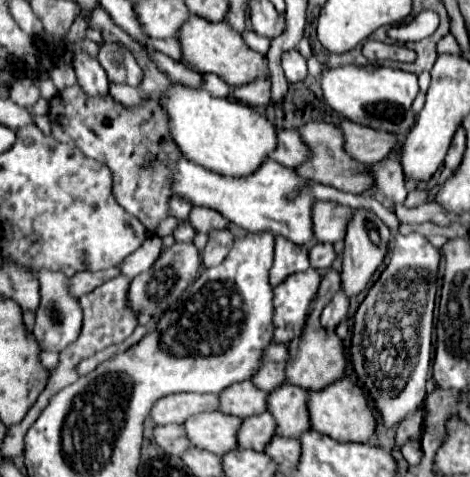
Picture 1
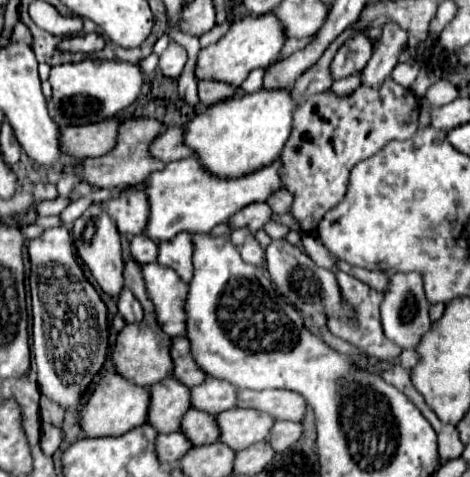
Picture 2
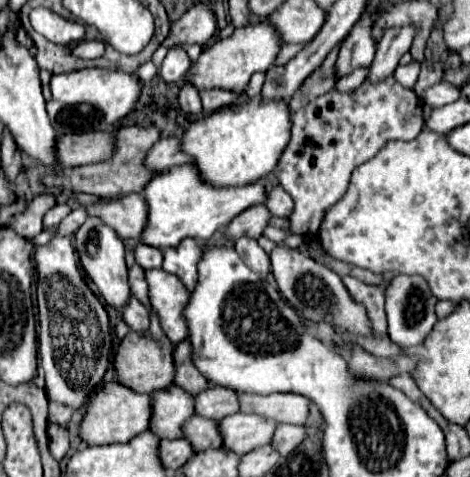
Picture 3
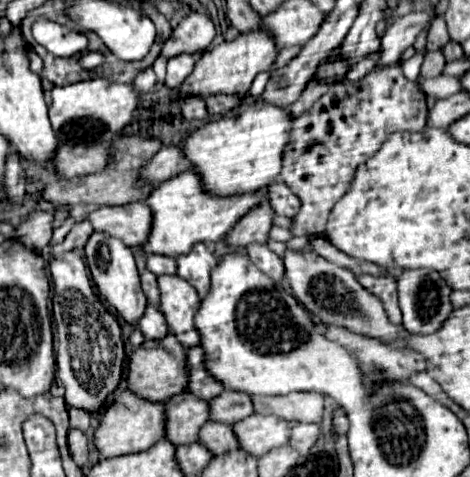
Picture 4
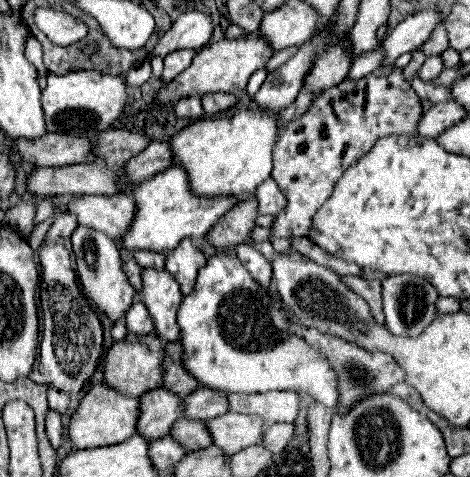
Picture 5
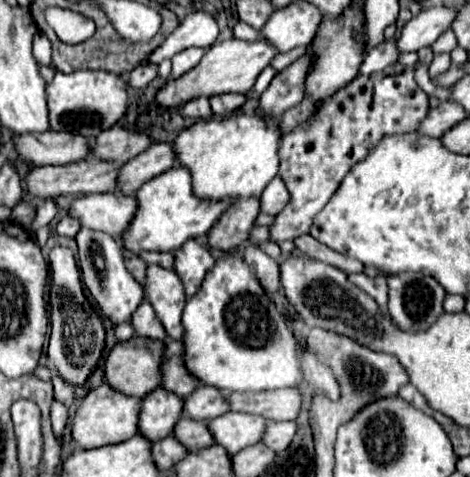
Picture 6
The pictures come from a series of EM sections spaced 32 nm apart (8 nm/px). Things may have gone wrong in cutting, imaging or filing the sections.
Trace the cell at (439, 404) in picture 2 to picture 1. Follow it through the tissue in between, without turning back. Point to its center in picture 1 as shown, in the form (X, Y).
(1, 344)

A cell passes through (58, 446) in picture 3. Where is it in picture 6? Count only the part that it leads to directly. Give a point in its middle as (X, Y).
(60, 415)

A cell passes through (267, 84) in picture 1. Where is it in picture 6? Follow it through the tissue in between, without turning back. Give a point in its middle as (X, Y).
(223, 105)

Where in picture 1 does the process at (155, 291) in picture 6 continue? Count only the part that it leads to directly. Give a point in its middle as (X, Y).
(290, 300)

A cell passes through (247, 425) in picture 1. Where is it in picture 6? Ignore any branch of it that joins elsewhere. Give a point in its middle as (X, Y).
(195, 435)

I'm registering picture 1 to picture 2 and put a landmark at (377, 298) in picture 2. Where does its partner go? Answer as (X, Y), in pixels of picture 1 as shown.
(86, 300)

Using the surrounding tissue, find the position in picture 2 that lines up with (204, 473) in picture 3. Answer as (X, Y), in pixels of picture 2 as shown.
(195, 468)

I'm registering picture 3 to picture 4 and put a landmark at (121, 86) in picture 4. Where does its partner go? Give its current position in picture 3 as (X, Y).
(118, 77)

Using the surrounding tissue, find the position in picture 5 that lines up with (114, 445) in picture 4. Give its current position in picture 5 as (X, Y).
(92, 436)

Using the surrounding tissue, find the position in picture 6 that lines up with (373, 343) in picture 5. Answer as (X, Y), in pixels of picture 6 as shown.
(380, 342)

